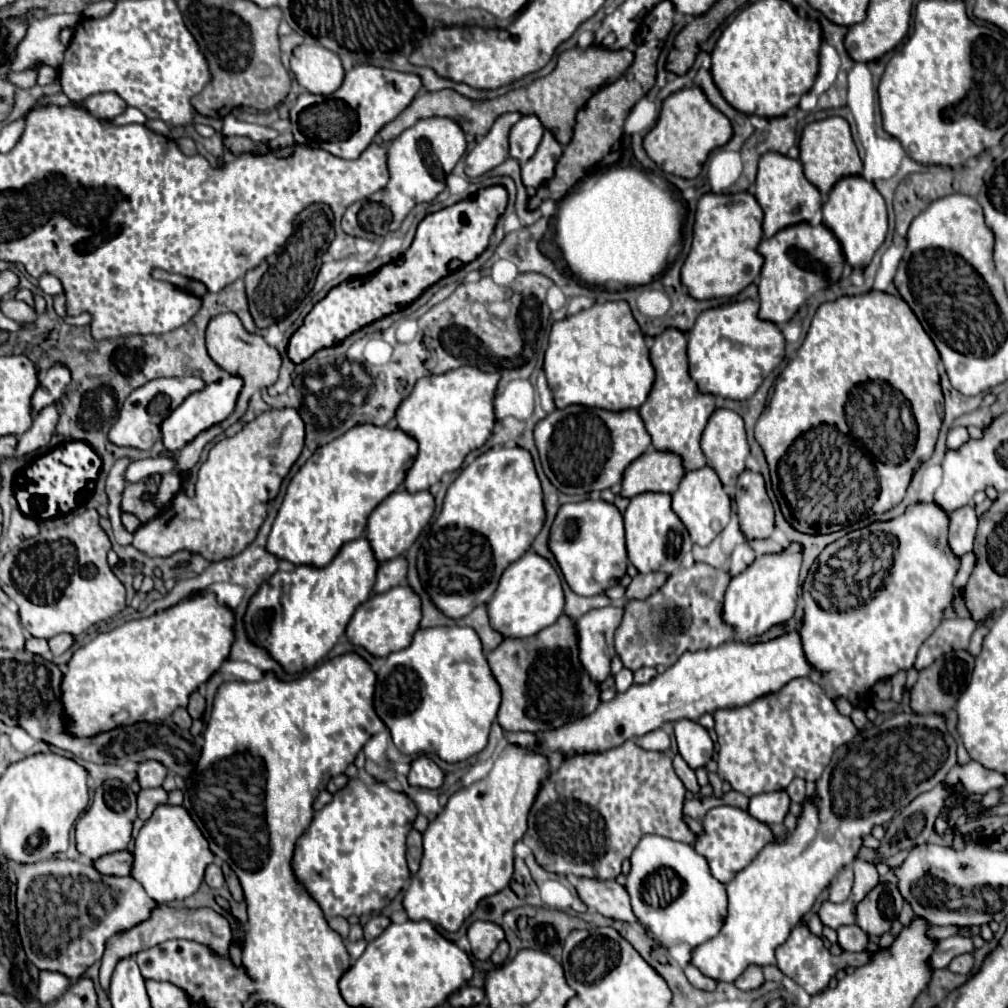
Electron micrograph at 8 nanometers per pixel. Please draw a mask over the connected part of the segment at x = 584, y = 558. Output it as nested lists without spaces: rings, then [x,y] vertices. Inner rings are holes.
[[[603,499],[563,505],[551,527],[549,549],[553,551],[569,587],[583,597],[605,593],[627,573],[629,557],[625,547],[623,515],[613,503]]]

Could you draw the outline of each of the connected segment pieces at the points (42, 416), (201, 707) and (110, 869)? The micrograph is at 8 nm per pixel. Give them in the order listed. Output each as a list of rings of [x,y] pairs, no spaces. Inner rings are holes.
[[[59,405],[45,407],[37,417],[33,417],[33,425],[23,435],[19,435],[15,457],[25,457],[37,449],[47,447],[49,439],[55,433],[57,419],[59,419]]]
[[[195,691],[189,699],[189,705],[187,705],[187,711],[193,719],[201,719],[203,713],[205,713],[205,699],[199,695],[199,691]]]
[[[129,851],[111,853],[111,855],[105,855],[99,861],[95,861],[95,867],[105,875],[129,875],[131,865],[133,865],[133,857]]]

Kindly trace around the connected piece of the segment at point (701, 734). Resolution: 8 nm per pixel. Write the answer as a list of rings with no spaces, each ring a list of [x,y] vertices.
[[[675,721],[675,739],[681,757],[691,769],[705,767],[705,763],[713,757],[713,741],[707,729],[697,721]]]

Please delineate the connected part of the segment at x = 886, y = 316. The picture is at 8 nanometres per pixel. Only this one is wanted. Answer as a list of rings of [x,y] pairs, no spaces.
[[[869,291],[821,303],[797,357],[777,377],[769,403],[755,427],[755,439],[763,447],[767,461],[771,461],[771,475],[779,469],[779,461],[795,443],[795,437],[801,437],[807,429],[817,429],[819,425],[835,425],[837,429],[843,429],[843,425],[847,425],[843,417],[843,401],[847,401],[851,385],[883,379],[905,395],[919,425],[919,437],[911,457],[899,465],[875,461],[879,497],[875,497],[871,513],[883,513],[895,507],[905,497],[913,473],[935,451],[943,423],[943,391],[937,371],[939,361],[941,357],[935,343],[927,337],[919,319],[899,295]]]

